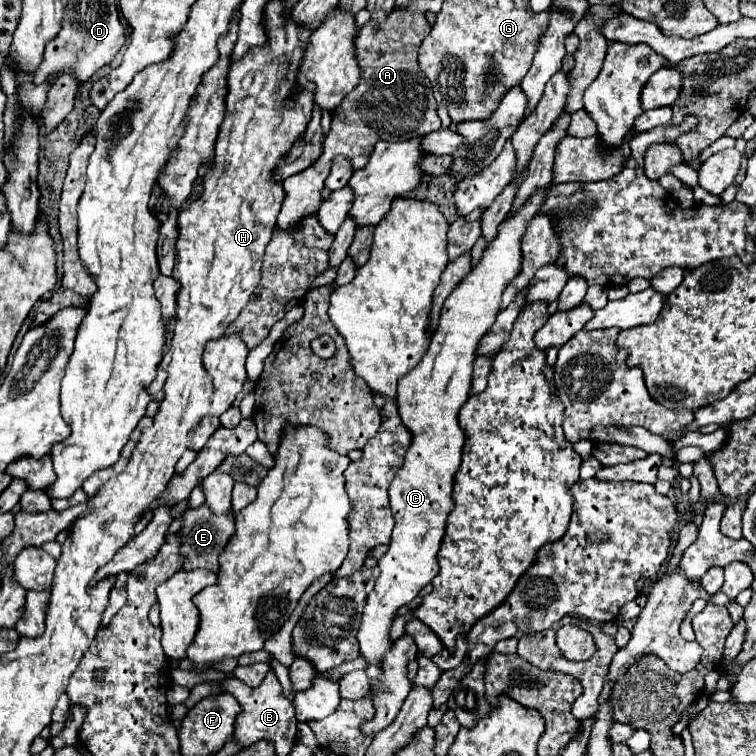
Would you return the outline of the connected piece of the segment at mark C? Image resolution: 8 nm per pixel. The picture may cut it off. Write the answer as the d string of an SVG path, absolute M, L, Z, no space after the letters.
M537 189L535 195L523 205L523 209L509 221L503 221L497 237L489 243L477 267L459 283L459 287L447 297L437 331L431 337L429 349L397 385L397 407L403 425L411 431L413 441L405 453L399 473L389 485L389 501L395 517L395 529L391 535L389 551L379 559L381 575L375 589L367 597L361 627L357 633L361 655L367 659L367 677L375 683L381 673L379 665L383 655L391 649L389 629L399 607L411 603L419 591L431 583L437 565L437 551L445 535L445 525L451 509L453 477L461 465L461 451L465 435L457 423L457 413L469 397L475 349L481 337L491 329L499 313L501 295L507 283L521 269L521 235L527 223L541 209L549 189Z

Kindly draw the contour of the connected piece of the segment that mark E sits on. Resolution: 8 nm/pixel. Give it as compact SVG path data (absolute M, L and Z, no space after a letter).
M201 505L201 507L193 507L193 509L187 509L183 513L183 523L181 523L181 529L177 531L179 535L179 553L183 555L183 569L197 569L197 567L203 567L203 569L209 569L213 573L219 571L219 555L221 551L225 549L225 545L229 543L231 535L235 533L235 517L231 513L227 515L215 515L211 513L211 509L207 505Z

